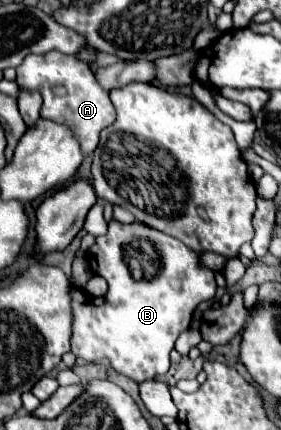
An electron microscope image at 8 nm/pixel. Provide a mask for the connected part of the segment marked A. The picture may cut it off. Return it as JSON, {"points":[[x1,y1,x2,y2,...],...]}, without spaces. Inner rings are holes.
{"points":[[57,50,43,56,29,54,17,68,17,84,25,92,41,94,41,118,69,126,79,140,83,156,93,154,99,144,99,132,115,122,115,108,109,100,109,92,93,76,89,64,77,56,69,56]]}

